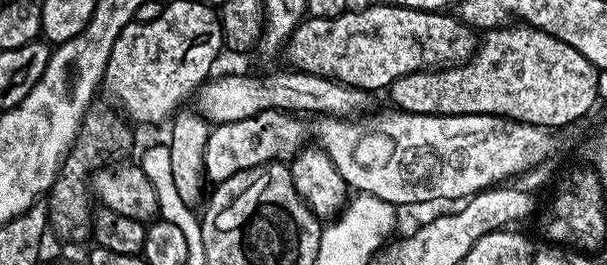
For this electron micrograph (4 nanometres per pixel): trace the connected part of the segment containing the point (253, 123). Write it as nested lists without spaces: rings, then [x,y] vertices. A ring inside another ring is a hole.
[[[268,109],[234,123],[222,123],[209,132],[204,156],[204,175],[209,182],[219,183],[238,175],[243,169],[253,169],[265,165],[267,161],[291,159],[305,148],[304,125],[299,116],[282,113],[278,109]]]

